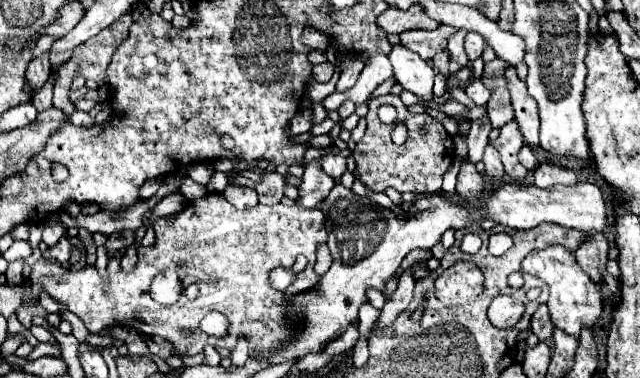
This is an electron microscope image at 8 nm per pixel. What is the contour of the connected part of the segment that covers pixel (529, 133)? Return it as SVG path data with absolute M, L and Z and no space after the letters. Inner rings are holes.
M512 65L506 67L504 77L508 81L508 89L510 89L510 97L512 97L512 107L514 107L514 113L516 113L516 121L520 125L520 131L524 135L524 141L528 145L532 145L532 147L538 147L540 145L540 139L538 139L540 117L538 117L536 101L528 95L526 83L518 79L516 69Z

